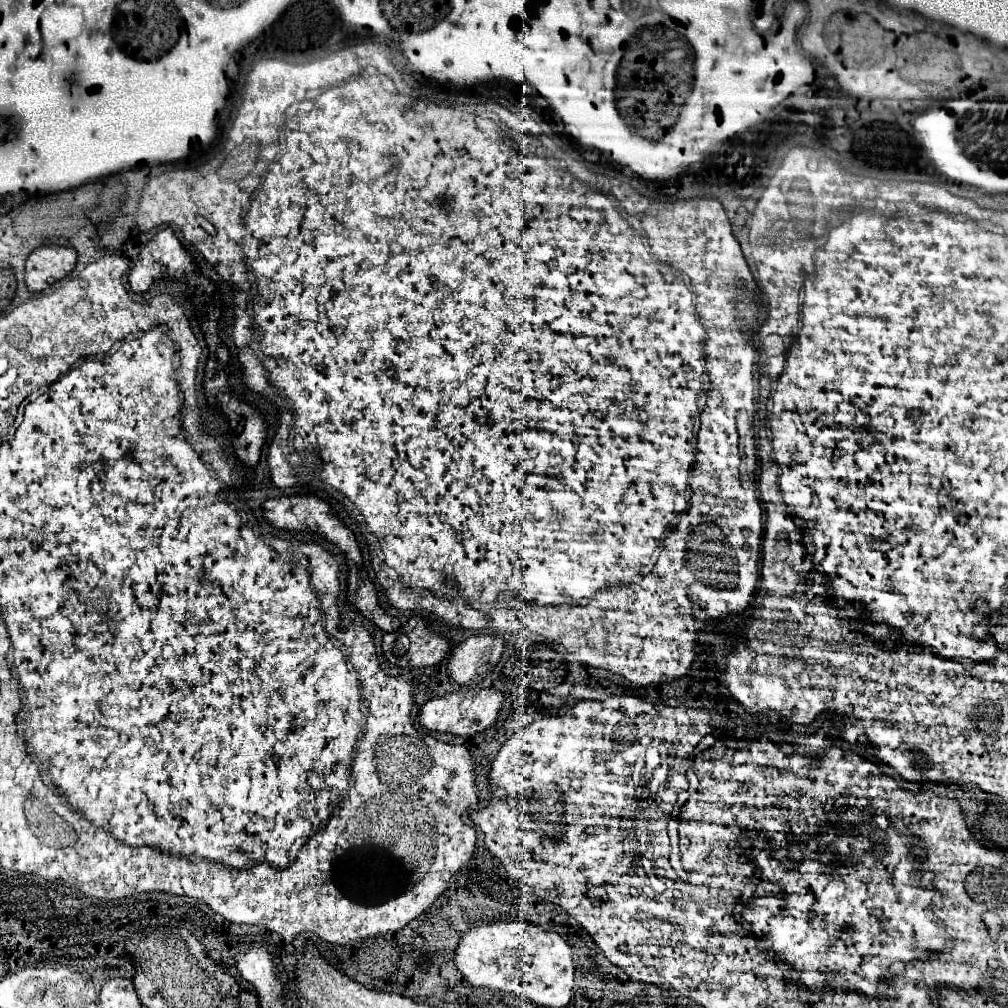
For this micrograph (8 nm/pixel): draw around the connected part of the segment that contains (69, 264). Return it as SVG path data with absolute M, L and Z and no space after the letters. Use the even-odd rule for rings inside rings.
M38 247L26 259L26 287L30 293L44 291L48 283L64 279L76 265L76 251L70 247Z

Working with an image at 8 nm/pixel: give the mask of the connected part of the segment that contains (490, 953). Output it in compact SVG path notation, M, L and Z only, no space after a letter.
M488 923L468 929L460 937L454 951L454 965L471 985L516 993L544 1007L564 1007L574 995L574 965L570 945L558 933L544 931L542 927L532 923Z

